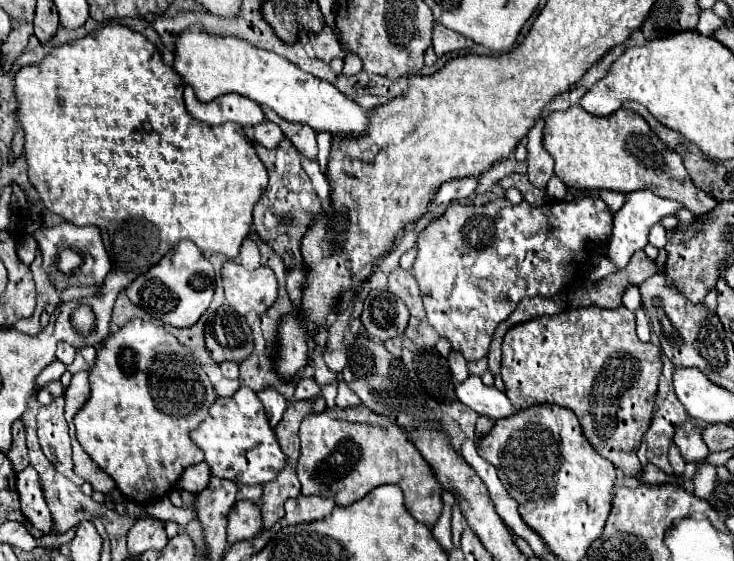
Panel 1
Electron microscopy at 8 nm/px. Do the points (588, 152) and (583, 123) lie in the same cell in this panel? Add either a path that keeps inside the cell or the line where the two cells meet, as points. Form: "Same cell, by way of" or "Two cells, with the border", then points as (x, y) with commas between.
Same cell, by way of (587, 138)

